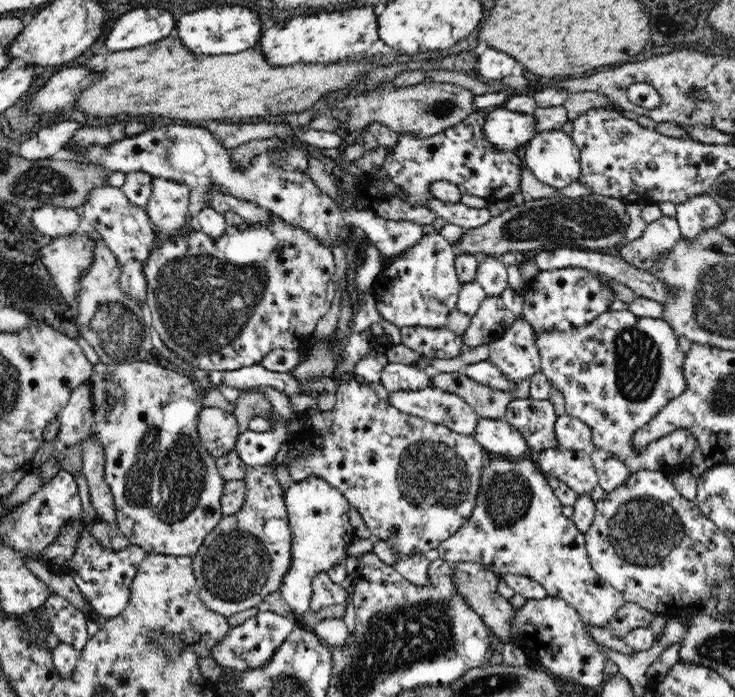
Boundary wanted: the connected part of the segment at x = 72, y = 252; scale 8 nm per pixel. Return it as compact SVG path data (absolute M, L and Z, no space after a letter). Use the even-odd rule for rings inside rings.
M68 234L56 240L48 240L48 246L39 255L53 274L54 283L61 294L72 302L77 297L77 282L83 270L91 263L94 241L91 235Z

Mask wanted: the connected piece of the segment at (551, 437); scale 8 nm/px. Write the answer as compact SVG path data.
M512 399L505 410L503 420L518 429L528 447L535 451L556 449L555 408L550 399Z

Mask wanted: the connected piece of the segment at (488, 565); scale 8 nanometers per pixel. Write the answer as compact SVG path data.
M492 457L492 462L483 471L482 483L478 490L477 508L473 516L462 524L456 532L438 546L439 558L457 562L475 562L487 570L503 577L510 574L528 576L540 582L548 594L564 598L572 604L584 621L593 627L606 627L618 610L624 606L625 598L622 592L607 584L594 571L590 562L585 536L563 514L563 506L554 489L549 486L547 478L536 468L534 462L526 459L511 460Z

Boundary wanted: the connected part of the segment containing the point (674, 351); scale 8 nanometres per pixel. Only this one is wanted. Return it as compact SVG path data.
M612 311L604 312L600 314L594 322L590 322L588 326L584 328L578 328L574 330L572 334L564 334L563 332L544 332L540 338L536 338L535 344L539 348L539 355L541 358L541 372L544 373L549 379L553 386L560 389L564 393L564 398L566 399L566 413L569 415L579 418L584 424L590 427L592 434L592 446L594 449L604 450L614 456L616 459L622 461L624 465L628 468L630 473L642 471L642 470L654 470L660 471L668 474L675 474L677 472L683 473L687 470L688 460L691 458L692 454L699 450L699 442L696 436L690 430L690 428L676 428L674 432L670 432L669 435L660 438L659 440L649 444L645 451L636 453L632 449L632 436L639 428L642 428L646 423L650 422L670 400L678 398L688 388L688 383L686 383L686 375L684 375L684 358L685 354L680 351L678 344L678 339L676 334L674 334L673 328L664 319L662 320L652 320L651 318L638 318L632 311Z

